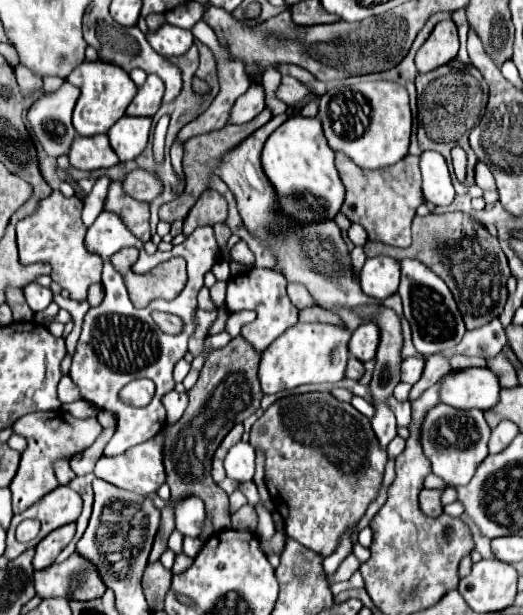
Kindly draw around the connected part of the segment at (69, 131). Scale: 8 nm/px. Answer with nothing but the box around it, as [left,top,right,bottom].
[28,81,80,157]

